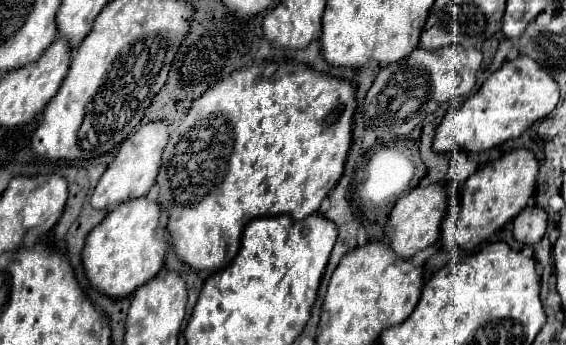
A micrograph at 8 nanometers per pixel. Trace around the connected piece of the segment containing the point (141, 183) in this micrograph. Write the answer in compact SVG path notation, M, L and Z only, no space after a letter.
M147 123L143 125L133 137L129 137L113 163L107 167L107 171L101 175L93 195L91 195L91 207L93 209L111 209L119 203L145 197L149 187L155 183L159 165L161 165L161 153L163 147L169 141L169 123Z

